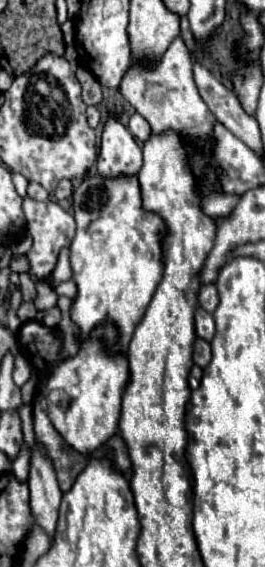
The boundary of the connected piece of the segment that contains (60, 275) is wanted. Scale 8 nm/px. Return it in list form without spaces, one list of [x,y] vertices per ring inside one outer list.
[[[63,249],[59,253],[59,263],[53,269],[53,275],[51,275],[51,281],[49,283],[55,287],[55,285],[59,285],[59,283],[63,283],[63,281],[67,281],[71,277],[73,277],[73,271],[71,271],[71,265],[69,265],[69,251]]]

